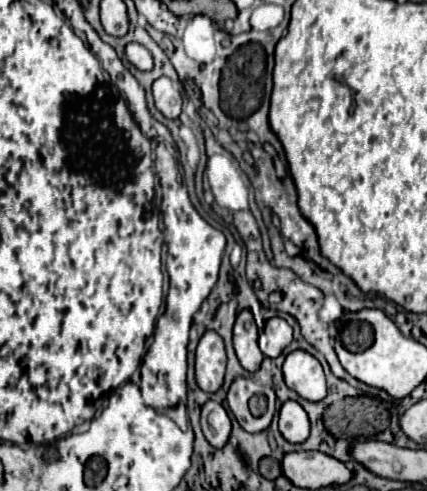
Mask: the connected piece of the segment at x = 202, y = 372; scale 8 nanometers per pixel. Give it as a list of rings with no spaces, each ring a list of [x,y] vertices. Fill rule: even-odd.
[[[207,330],[199,340],[197,360],[195,360],[195,378],[203,392],[213,394],[221,388],[225,364],[227,364],[227,354],[223,338],[217,332]]]

